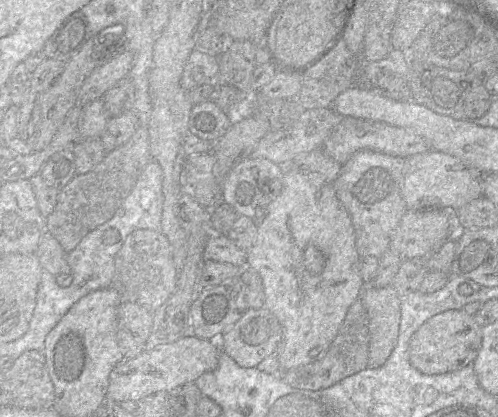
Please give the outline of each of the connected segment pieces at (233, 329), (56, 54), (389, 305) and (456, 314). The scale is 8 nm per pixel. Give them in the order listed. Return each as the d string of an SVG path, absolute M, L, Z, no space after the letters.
M266 307L249 308L242 317L230 326L216 341L220 351L225 352L243 368L256 367L262 360L273 352L282 341L282 326L277 317Z
M77 11L67 17L46 41L42 52L48 59L68 62L93 37L86 16Z
M365 283L359 300L369 319L368 368L377 368L387 361L397 344L401 300L392 286L377 288Z
M463 309L448 310L428 319L411 337L409 362L419 372L437 375L473 364L482 344L482 327Z

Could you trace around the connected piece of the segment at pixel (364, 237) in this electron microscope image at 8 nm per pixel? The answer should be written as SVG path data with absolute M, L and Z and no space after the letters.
M361 150L342 165L333 182L339 201L351 218L360 257L374 256L380 259L390 250L392 236L407 210L401 194L404 162L405 158Z

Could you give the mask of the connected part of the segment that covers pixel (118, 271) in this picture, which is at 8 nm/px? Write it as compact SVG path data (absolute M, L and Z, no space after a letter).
M138 229L130 233L116 254L114 265L112 287L119 293L121 302L135 302L155 311L175 291L179 271L173 261L172 246L161 230Z

